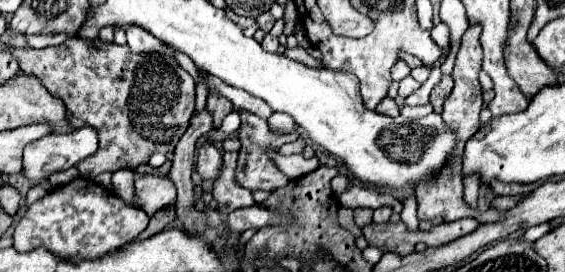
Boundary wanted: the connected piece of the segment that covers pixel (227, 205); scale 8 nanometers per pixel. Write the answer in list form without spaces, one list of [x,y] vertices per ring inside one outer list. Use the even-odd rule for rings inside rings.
[[[225,152],[223,154],[223,172],[213,188],[213,198],[217,198],[217,208],[223,214],[229,214],[229,210],[253,206],[253,194],[247,188],[241,188],[235,180],[235,168],[237,168],[237,152]]]

